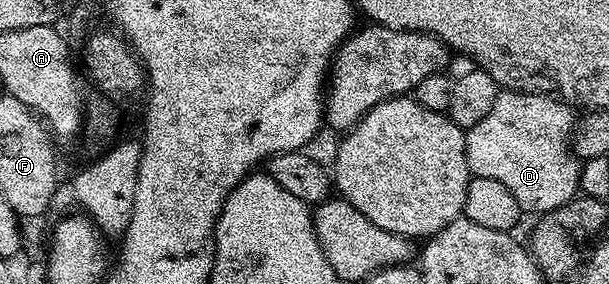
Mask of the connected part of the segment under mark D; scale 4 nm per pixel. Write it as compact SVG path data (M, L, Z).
M502 90L486 116L465 133L464 151L469 173L476 178L499 180L514 195L521 213L539 216L577 197L581 163L571 151L570 137L575 126L573 107L563 99L535 91Z

